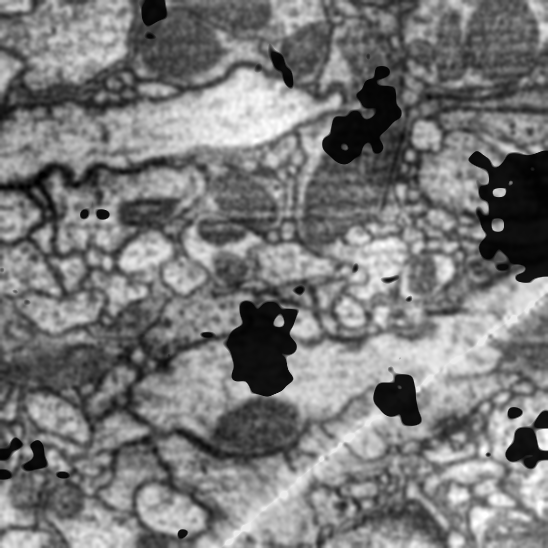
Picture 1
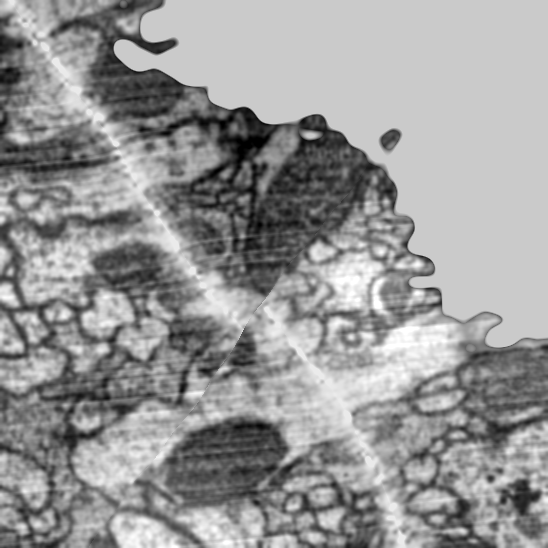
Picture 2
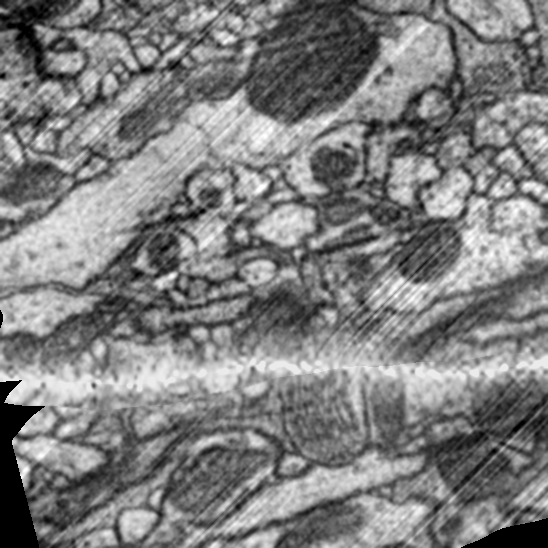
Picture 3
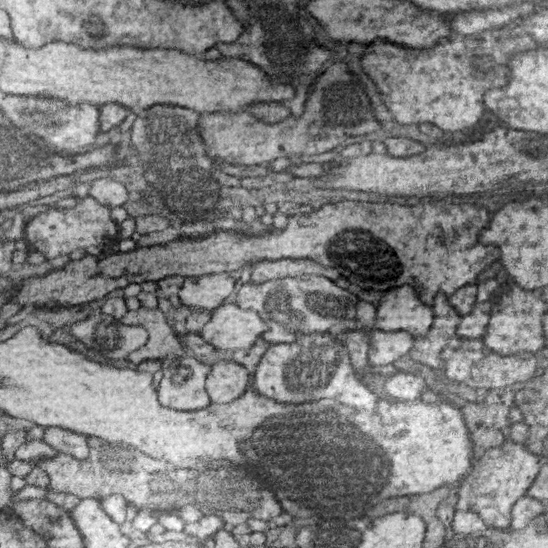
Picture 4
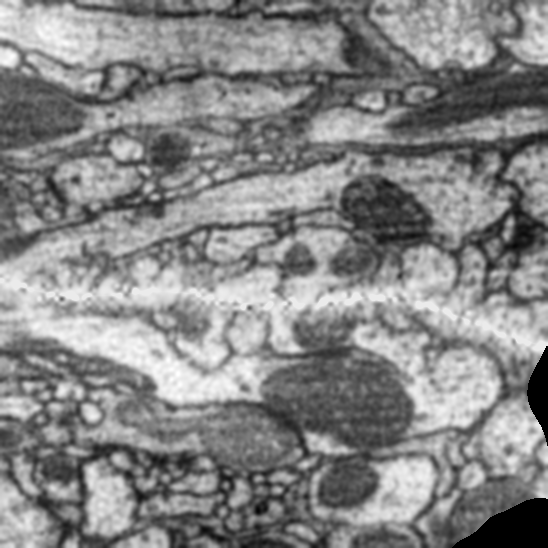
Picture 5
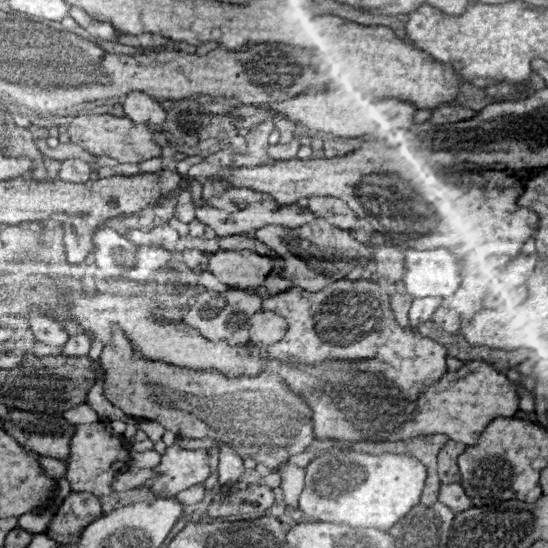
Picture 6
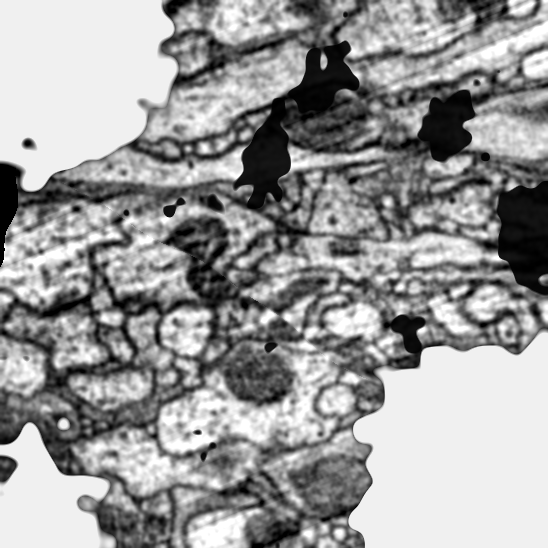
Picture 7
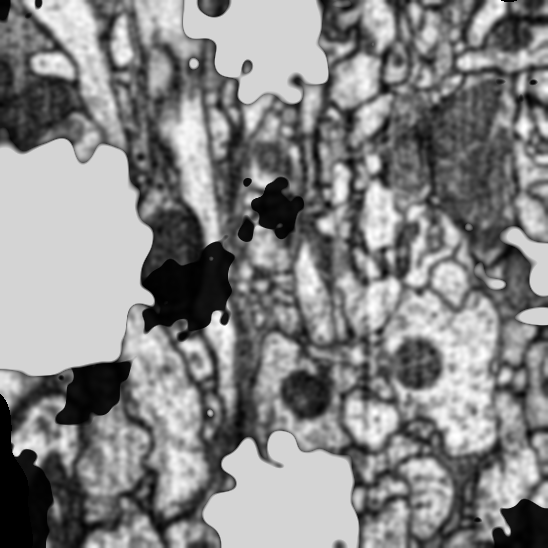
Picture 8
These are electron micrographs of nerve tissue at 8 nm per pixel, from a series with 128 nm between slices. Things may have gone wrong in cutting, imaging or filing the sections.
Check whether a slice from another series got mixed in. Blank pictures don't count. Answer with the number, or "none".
none

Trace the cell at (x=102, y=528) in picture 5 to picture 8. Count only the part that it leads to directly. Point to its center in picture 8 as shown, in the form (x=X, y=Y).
(x=547, y=86)

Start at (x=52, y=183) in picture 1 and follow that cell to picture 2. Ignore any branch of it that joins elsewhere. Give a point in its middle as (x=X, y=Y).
(x=68, y=268)

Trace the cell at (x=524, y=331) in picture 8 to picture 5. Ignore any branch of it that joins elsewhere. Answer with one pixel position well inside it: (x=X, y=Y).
(x=236, y=436)

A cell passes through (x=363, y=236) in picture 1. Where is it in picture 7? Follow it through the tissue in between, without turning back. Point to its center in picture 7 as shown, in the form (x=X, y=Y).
(x=356, y=260)

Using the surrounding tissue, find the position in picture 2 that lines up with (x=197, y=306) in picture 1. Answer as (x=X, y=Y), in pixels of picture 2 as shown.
(x=153, y=363)

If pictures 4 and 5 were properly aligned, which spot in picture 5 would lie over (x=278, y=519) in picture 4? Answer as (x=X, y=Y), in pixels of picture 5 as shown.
(x=296, y=467)

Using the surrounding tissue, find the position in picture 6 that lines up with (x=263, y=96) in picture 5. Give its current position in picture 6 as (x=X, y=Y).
(x=293, y=80)

